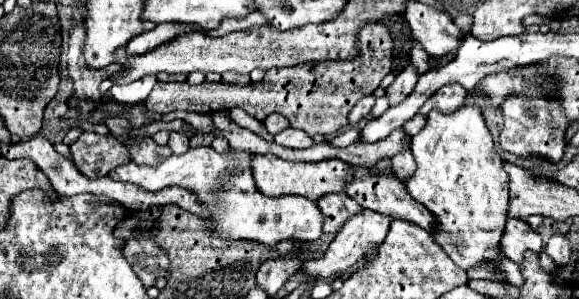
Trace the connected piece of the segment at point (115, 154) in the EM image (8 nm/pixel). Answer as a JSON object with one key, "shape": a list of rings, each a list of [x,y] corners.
{"shape":[[[85,132],[75,144],[71,144],[71,158],[89,178],[107,176],[115,166],[127,164],[129,150],[113,136],[99,136]]]}

